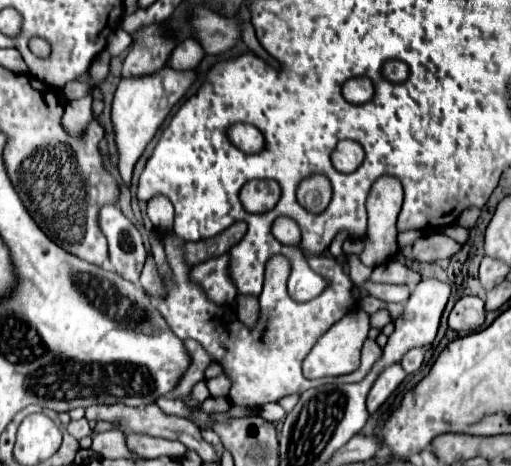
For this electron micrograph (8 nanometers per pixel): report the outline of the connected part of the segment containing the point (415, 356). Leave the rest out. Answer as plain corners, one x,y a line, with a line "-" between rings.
410,349
404,357
402,357
402,367
406,373
414,373
420,369
424,361
424,349

